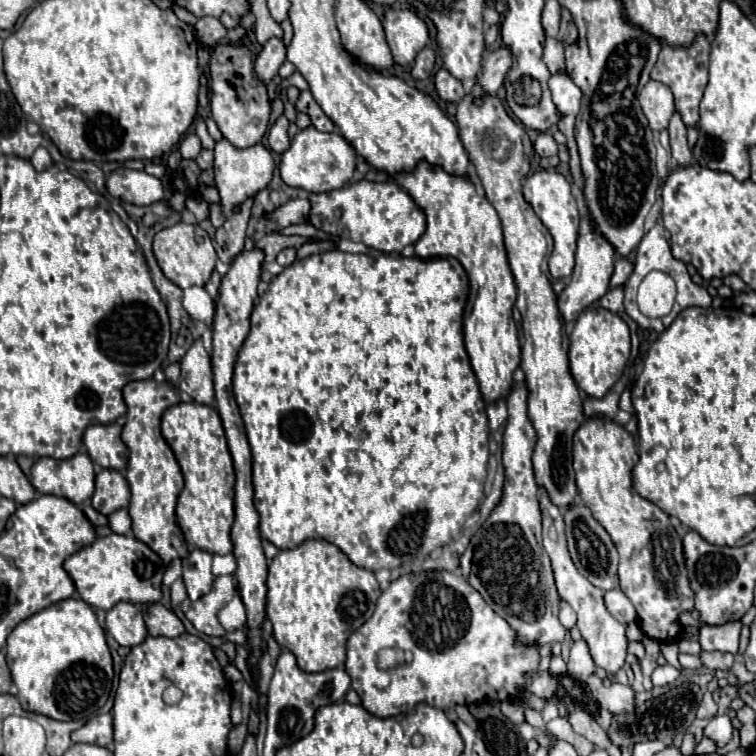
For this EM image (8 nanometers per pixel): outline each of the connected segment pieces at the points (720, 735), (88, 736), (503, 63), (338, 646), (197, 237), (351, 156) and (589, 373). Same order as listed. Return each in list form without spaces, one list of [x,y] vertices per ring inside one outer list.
[[[716,715],[708,721],[706,729],[704,729],[704,735],[714,739],[720,747],[724,747],[730,739],[732,739],[732,723],[730,723],[730,717],[728,715]]]
[[[110,713],[96,715],[84,727],[72,733],[72,741],[112,747],[112,715]]]
[[[500,45],[494,51],[486,51],[478,83],[486,89],[486,93],[496,93],[502,87],[510,67],[512,67],[512,55],[506,45]]]
[[[308,539],[296,549],[280,551],[268,567],[266,587],[268,587],[266,615],[274,625],[274,637],[284,649],[296,655],[300,669],[308,673],[334,669],[346,661],[348,637],[364,621],[370,619],[370,615],[374,613],[376,601],[380,597],[380,587],[374,573],[354,565],[336,545],[324,539]]]
[[[176,223],[172,227],[158,231],[154,235],[154,255],[164,275],[182,289],[188,289],[192,285],[200,285],[200,287],[206,285],[206,281],[210,279],[210,273],[214,271],[214,263],[218,259],[212,239],[198,223],[194,225]]]
[[[314,125],[298,131],[292,139],[292,145],[282,153],[280,175],[282,181],[290,187],[298,187],[310,193],[324,193],[332,189],[346,187],[352,181],[356,169],[356,149],[340,133],[322,133]]]
[[[590,307],[578,315],[570,331],[570,373],[576,385],[588,397],[604,397],[620,379],[630,359],[630,331],[628,325],[604,307]]]

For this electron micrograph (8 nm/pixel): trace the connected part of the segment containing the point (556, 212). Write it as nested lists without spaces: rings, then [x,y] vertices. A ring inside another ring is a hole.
[[[538,171],[538,173],[532,173],[532,175],[528,175],[524,179],[524,199],[530,203],[530,207],[534,209],[534,213],[540,217],[540,221],[544,223],[544,227],[554,237],[554,251],[552,251],[552,255],[548,259],[550,275],[554,279],[570,277],[572,269],[574,269],[574,253],[576,253],[578,221],[580,221],[578,205],[576,205],[576,199],[572,197],[570,183],[560,173],[556,173],[556,171]]]

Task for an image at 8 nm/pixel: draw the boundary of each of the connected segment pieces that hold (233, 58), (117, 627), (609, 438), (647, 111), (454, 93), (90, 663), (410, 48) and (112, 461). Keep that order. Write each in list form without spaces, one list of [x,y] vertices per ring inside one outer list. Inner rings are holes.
[[[218,43],[214,45],[212,53],[210,53],[210,83],[208,83],[208,91],[210,91],[210,107],[214,109],[212,117],[218,123],[222,135],[238,149],[246,149],[250,145],[256,145],[266,129],[268,129],[268,115],[270,115],[270,99],[268,99],[268,89],[266,85],[256,77],[254,73],[254,57],[252,51],[248,49],[246,43]]]
[[[120,601],[108,611],[106,631],[116,639],[118,645],[128,645],[128,647],[140,645],[148,637],[142,611],[126,601]]]
[[[600,417],[588,419],[582,425],[582,429],[578,429],[578,433],[574,435],[574,471],[576,471],[578,493],[584,505],[592,511],[594,519],[608,531],[612,543],[618,549],[620,589],[636,607],[638,625],[646,637],[656,639],[660,643],[676,643],[682,637],[680,615],[694,609],[694,591],[690,587],[686,571],[682,537],[678,537],[676,529],[670,523],[670,517],[632,489],[632,469],[636,463],[638,463],[638,453],[634,437],[624,427],[620,427],[610,419],[600,419]]]
[[[648,81],[638,101],[652,131],[662,131],[668,127],[668,121],[674,113],[674,97],[666,85],[658,81]]]
[[[444,67],[436,73],[434,85],[436,85],[436,93],[438,93],[438,97],[440,97],[442,101],[458,103],[458,101],[466,95],[462,81],[458,81],[456,77],[452,77]]]
[[[70,597],[58,601],[18,623],[6,641],[6,661],[12,673],[10,693],[18,698],[24,711],[40,713],[56,721],[78,721],[94,717],[110,697],[114,679],[110,649],[106,645],[104,629],[100,627],[94,609],[82,599]]]
[[[386,9],[382,19],[394,63],[410,65],[420,49],[428,43],[428,29],[424,21],[410,9]]]
[[[118,423],[90,425],[84,433],[88,455],[100,467],[124,471],[128,465],[128,447],[120,439],[122,427]]]

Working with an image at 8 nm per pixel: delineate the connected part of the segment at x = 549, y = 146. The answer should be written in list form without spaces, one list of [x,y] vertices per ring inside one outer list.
[[[540,133],[536,143],[534,143],[534,149],[536,149],[536,153],[540,157],[554,157],[554,155],[558,155],[558,145],[552,139],[550,133]]]

